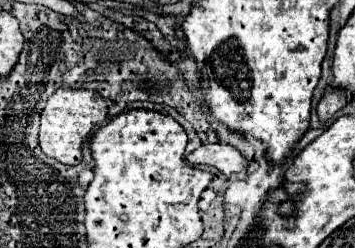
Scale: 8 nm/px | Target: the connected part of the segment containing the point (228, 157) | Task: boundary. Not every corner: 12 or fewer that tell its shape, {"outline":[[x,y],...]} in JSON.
{"outline":[[201,144],[187,160],[215,166],[225,176],[247,160],[229,144]]}

